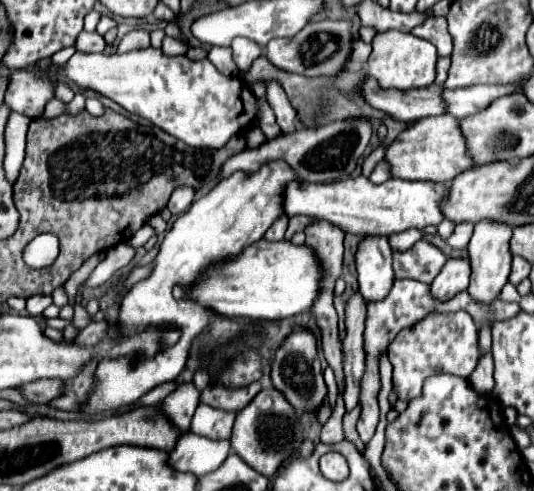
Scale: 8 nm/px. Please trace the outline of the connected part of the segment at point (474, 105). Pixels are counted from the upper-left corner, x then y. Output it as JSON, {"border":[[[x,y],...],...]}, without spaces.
{"border":[[[474,85],[474,87],[464,87],[464,89],[446,89],[442,87],[444,99],[448,99],[448,115],[452,113],[456,119],[462,119],[466,115],[478,113],[480,109],[488,107],[494,99],[508,95],[516,91],[514,85]]]}

